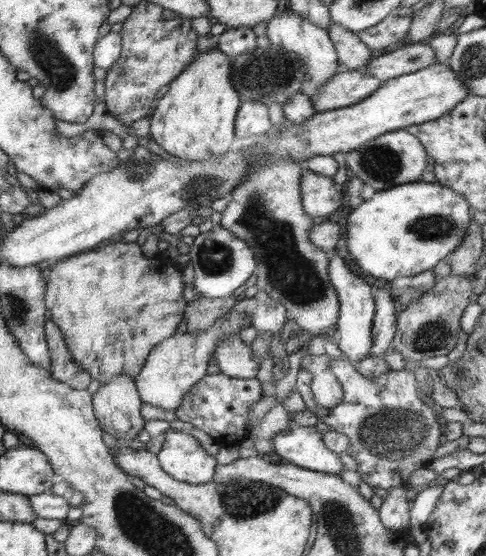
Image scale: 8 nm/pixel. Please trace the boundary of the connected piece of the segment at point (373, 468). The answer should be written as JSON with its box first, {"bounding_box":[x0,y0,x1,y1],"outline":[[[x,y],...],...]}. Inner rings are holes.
{"bounding_box":[306,355,442,491],"outline":[[[346,355],[332,358],[330,370],[342,386],[342,402],[336,410],[334,407],[332,410],[320,410],[318,406],[306,408],[314,412],[330,431],[348,436],[347,453],[358,463],[357,472],[366,485],[387,491],[408,487],[410,474],[434,458],[442,438],[442,426],[434,422],[434,410],[418,398],[414,374],[409,369],[390,370],[376,379],[368,379],[358,372],[354,361]]]}

